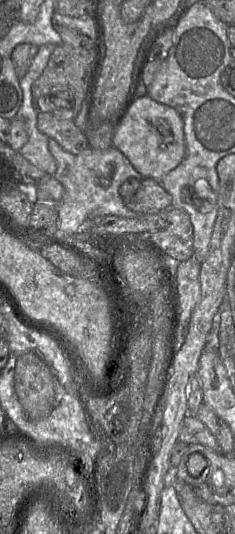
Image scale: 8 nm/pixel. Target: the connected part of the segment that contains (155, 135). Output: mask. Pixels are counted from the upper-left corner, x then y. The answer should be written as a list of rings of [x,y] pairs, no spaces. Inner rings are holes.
[[[148,95],[133,101],[125,117],[113,130],[112,146],[118,149],[144,178],[156,181],[176,168],[186,155],[184,124],[180,114]]]

